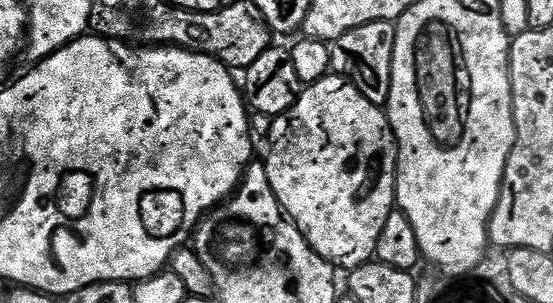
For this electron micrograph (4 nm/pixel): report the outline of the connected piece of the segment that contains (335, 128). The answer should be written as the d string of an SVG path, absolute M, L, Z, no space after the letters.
M330 74L319 82L308 85L302 91L300 98L282 116L276 117L270 124L273 125L269 128L269 157L264 157L263 163L267 170L267 182L271 182L271 190L286 216L301 231L303 238L307 238L315 254L322 256L328 264L333 265L334 269L352 270L370 263L376 257L383 226L387 226L387 218L394 212L397 202L397 139L391 130L388 111L382 105L363 98L361 91L348 76Z

